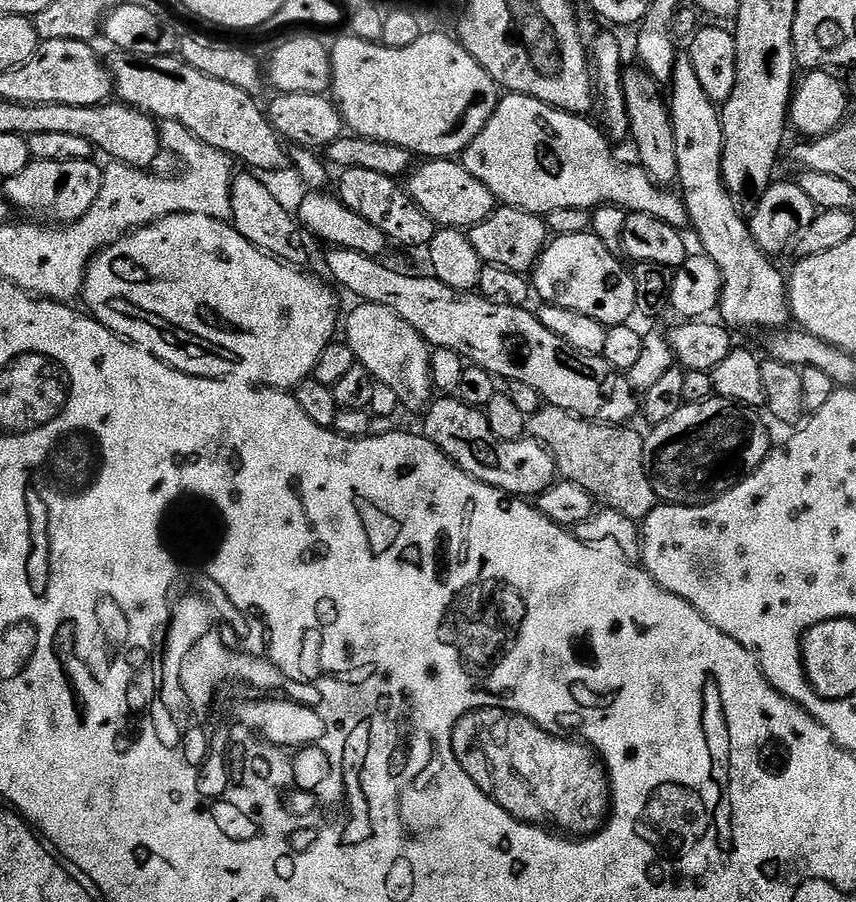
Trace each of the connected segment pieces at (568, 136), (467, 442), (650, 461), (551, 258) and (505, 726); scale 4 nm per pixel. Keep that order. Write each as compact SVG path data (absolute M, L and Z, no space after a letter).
M508 94L497 104L478 138L464 149L462 163L467 172L495 194L501 205L521 208L535 216L567 208L595 210L601 205L616 205L687 229L688 211L683 195L656 184L647 170L635 163L619 164L611 146L609 137L583 115L562 112L529 96Z
M459 398L433 399L426 409L424 420L428 439L475 480L486 482L517 498L539 498L545 490L557 483L556 463L544 444L531 438L498 438L498 434L490 430L487 415Z
M713 398L701 404L684 404L682 410L678 410L678 414L674 414L669 421L655 425L651 429L652 433L647 433L644 436L644 464L648 467L648 477L656 491L657 501L666 504L681 504L687 508L693 508L699 504L708 504L722 494L729 492L735 484L741 484L754 470L758 470L758 466L762 466L762 462L774 448L774 443L772 444L771 438L768 437L767 426L760 421L760 415L761 413L757 409L745 408L743 404L736 404L733 400Z
M592 230L557 236L540 256L531 273L530 284L543 303L578 310L578 314L586 314L586 318L594 318L594 322L602 322L610 329L629 323L633 319L631 316L637 315L634 278L627 267L624 269L623 263L625 261L607 249Z
M493 706L470 712L456 723L452 749L462 770L470 774L474 786L478 786L478 790L485 792L492 800L496 800L498 806L502 806L502 810L509 812L515 820L555 830L572 838L595 836L608 824L612 806L608 769L600 759L600 753L579 739L547 732L535 720Z

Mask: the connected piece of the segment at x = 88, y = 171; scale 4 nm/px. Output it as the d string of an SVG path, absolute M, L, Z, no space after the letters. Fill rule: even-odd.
M95 159L86 162L38 162L33 160L26 166L26 170L22 170L22 174L14 174L14 178L3 181L2 192L8 197L9 204L17 213L25 212L28 215L25 217L36 222L51 222L56 226L67 226L73 224L75 220L81 220L90 210L90 206L98 202L102 194L104 168L96 163Z

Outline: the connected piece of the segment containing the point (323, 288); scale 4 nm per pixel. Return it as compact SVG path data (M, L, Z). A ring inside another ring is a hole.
M183 212L162 218L145 228L137 228L135 232L123 236L117 244L111 244L103 252L97 252L88 265L82 300L88 303L87 311L95 316L107 331L115 332L121 339L150 351L151 355L157 356L177 372L185 372L193 378L235 378L248 386L295 390L300 383L315 373L318 358L322 358L322 350L326 350L326 346L333 343L335 337L332 335L336 332L336 319L340 316L340 308L336 305L335 294L332 293L333 285L328 284L323 284L318 277L311 276L308 270L286 264L282 260L277 260L275 256L267 256L265 252L258 250L258 246L246 242L246 238L242 238L239 230L229 221L215 220L206 214Z

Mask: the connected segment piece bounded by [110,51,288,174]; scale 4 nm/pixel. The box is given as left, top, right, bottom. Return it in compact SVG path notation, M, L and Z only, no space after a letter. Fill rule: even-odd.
M117 51L116 57L110 60L110 71L114 81L114 92L123 103L131 108L137 108L139 112L147 112L157 121L176 120L190 134L194 134L206 146L210 146L219 152L225 152L228 156L240 160L249 169L257 173L280 172L288 164L288 156L284 153L285 145L282 137L274 130L274 126L268 121L268 113L263 107L256 105L257 97L253 93L242 90L238 86L230 86L230 82L218 82L218 78L210 78L202 74L202 70L194 70L176 56L131 56L129 52Z

